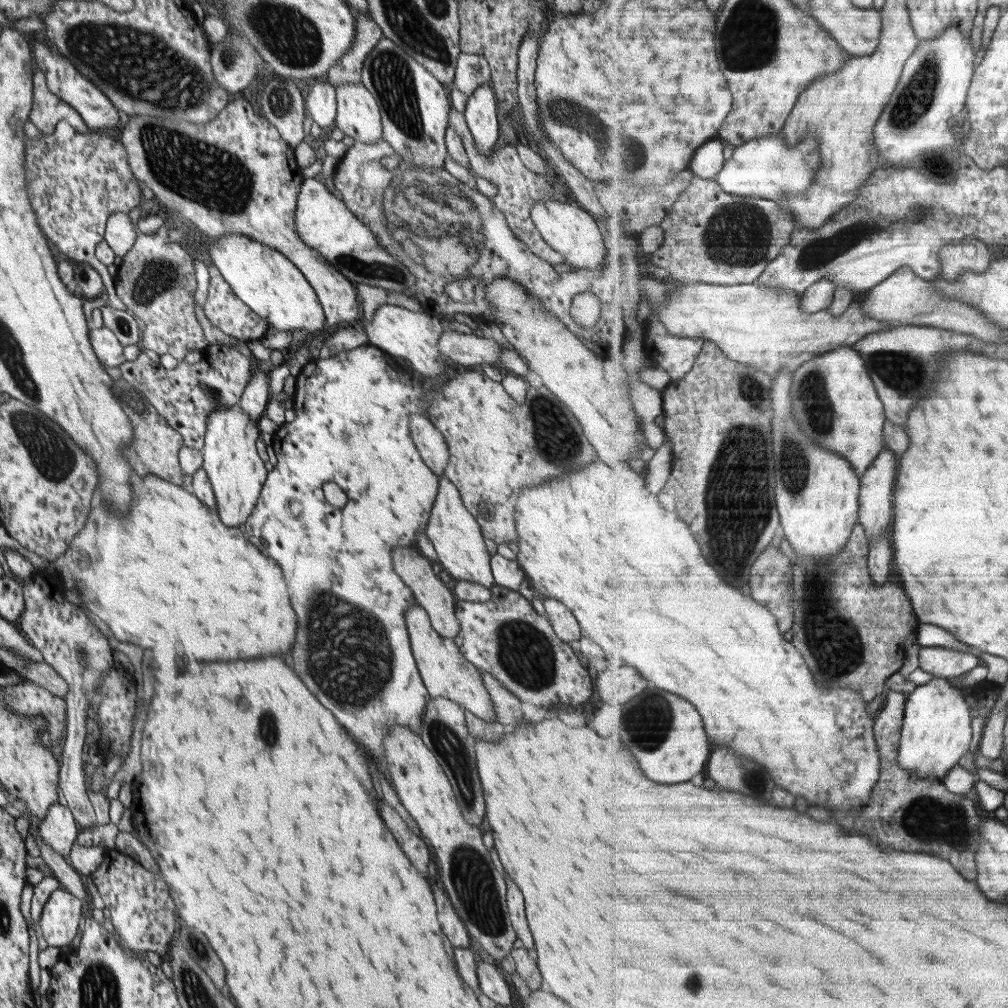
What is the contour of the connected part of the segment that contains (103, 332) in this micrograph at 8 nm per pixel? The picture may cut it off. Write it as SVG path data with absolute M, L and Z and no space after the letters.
M103 326L102 329L88 328L88 340L92 343L92 350L96 354L96 358L102 362L105 367L120 367L127 362L124 358L123 346L118 338Z

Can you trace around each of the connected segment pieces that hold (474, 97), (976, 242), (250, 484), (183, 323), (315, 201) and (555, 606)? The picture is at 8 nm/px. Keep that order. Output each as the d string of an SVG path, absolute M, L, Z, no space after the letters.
M490 82L479 86L469 97L464 111L465 121L481 155L489 155L498 142L498 105Z
M971 237L961 243L947 244L941 259L944 265L942 276L956 280L964 271L986 272L995 262L996 255L985 240Z
M238 404L213 410L207 418L205 445L201 449L203 469L211 482L220 520L229 527L242 527L252 514L260 496L267 471L262 458L258 456L258 422Z
M164 223L158 232L153 235L137 233L136 240L133 241L133 247L123 256L123 261L118 266L115 276L116 296L126 305L126 311L139 317L145 324L145 331L141 334L142 346L144 349L152 350L158 355L170 354L179 362L186 358L188 352L193 350L202 351L209 346L204 330L198 323L196 312L194 311L194 295L198 285L195 275L194 261L180 243L170 241L167 233L171 223Z
M319 177L303 180L297 196L295 225L299 237L353 283L369 284L404 294L416 282L410 269L377 241L374 233L350 212L343 200L328 191Z
M548 597L543 601L543 606L547 619L560 640L565 643L570 643L572 640L580 640L581 626L578 626L578 621L574 618L572 611L569 611L557 599Z

